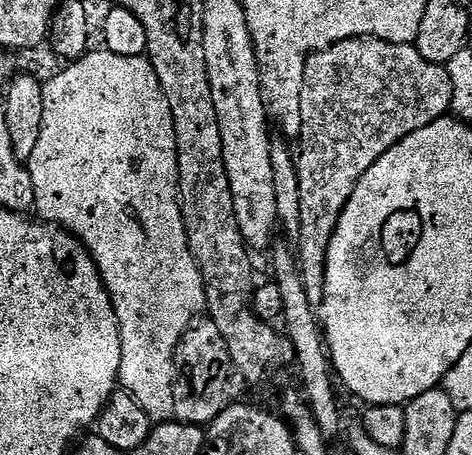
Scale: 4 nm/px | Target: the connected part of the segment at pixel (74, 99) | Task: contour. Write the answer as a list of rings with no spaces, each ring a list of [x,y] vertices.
[[[100,47],[98,51],[89,51],[84,54],[83,57],[79,57],[76,61],[65,64],[64,70],[61,73],[53,75],[49,81],[43,82],[44,94],[42,95],[42,127],[40,128],[40,134],[38,135],[38,147],[34,147],[34,155],[30,155],[30,159],[26,163],[28,170],[30,171],[30,179],[34,183],[34,199],[36,200],[34,209],[38,214],[40,212],[39,220],[47,223],[53,227],[59,227],[66,233],[72,234],[81,245],[84,246],[84,251],[91,255],[93,263],[96,264],[96,270],[100,272],[100,278],[104,281],[104,289],[108,293],[109,299],[112,300],[112,311],[116,316],[116,322],[120,328],[120,379],[118,382],[119,388],[123,392],[131,395],[136,401],[138,407],[146,413],[146,415],[152,420],[153,423],[160,423],[160,421],[173,420],[172,412],[174,411],[174,395],[172,394],[172,380],[174,379],[174,367],[172,366],[172,356],[174,351],[178,347],[180,342],[180,336],[186,331],[186,327],[190,322],[198,316],[201,316],[202,310],[205,308],[204,303],[204,284],[202,283],[202,275],[198,271],[198,267],[194,263],[194,259],[190,255],[188,250],[188,243],[184,240],[184,220],[180,214],[180,199],[178,196],[178,174],[176,171],[176,135],[172,131],[172,118],[168,112],[168,105],[164,102],[164,93],[160,90],[160,84],[158,83],[158,77],[154,71],[154,67],[148,62],[147,56],[142,57],[123,57],[122,55],[114,55],[109,49]]]

